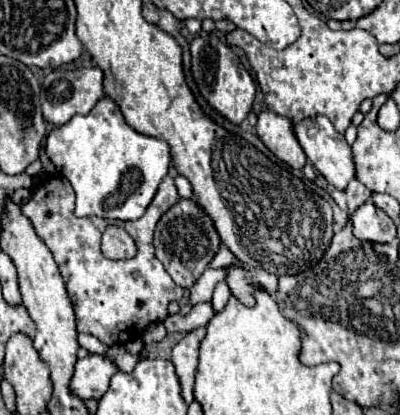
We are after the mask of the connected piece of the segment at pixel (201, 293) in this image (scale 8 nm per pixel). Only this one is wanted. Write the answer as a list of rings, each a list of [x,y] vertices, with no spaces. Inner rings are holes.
[[[220,267],[220,269],[206,269],[202,273],[202,277],[194,283],[189,290],[188,302],[182,309],[180,309],[180,315],[186,315],[188,311],[200,301],[211,301],[214,287],[218,281],[222,281],[226,277],[226,267]]]

